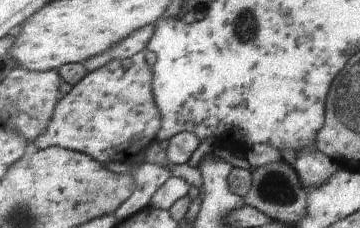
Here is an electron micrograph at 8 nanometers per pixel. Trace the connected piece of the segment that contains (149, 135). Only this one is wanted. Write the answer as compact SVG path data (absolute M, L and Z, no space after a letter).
M145 48L131 58L111 60L86 73L81 82L60 97L45 132L32 142L35 148L55 146L73 150L104 165L109 162L134 163L137 154L155 140L161 126L160 110L157 110L151 92L153 69L145 60L147 52Z

